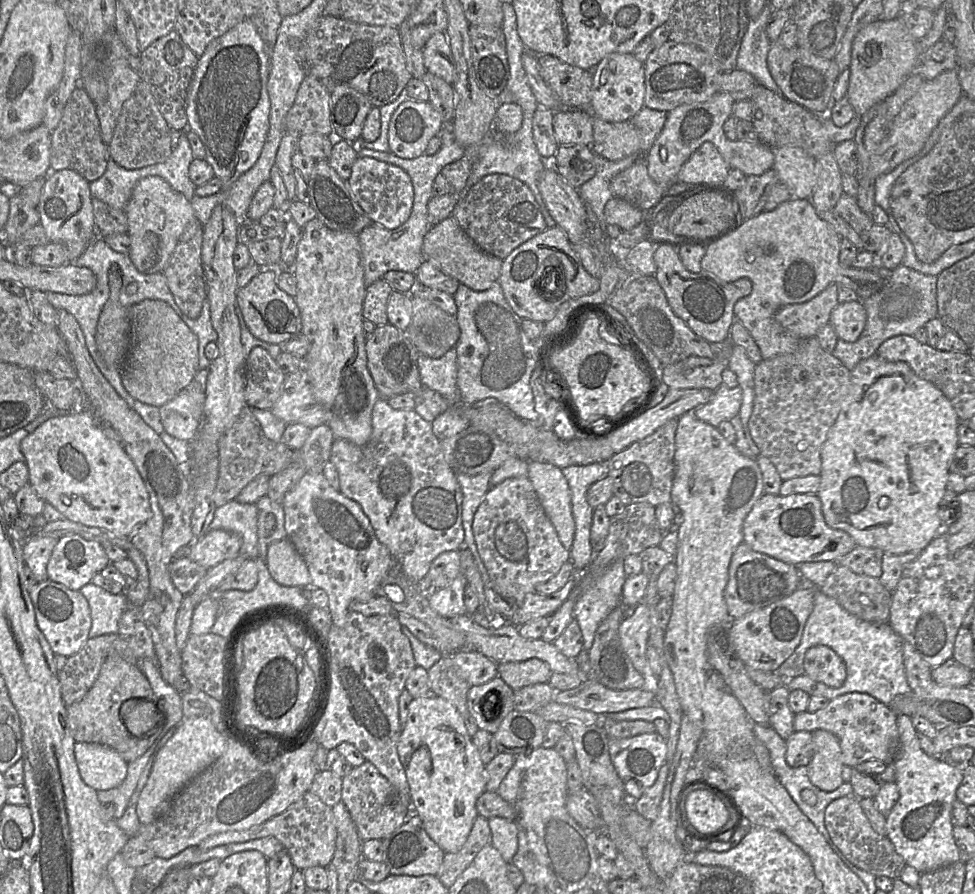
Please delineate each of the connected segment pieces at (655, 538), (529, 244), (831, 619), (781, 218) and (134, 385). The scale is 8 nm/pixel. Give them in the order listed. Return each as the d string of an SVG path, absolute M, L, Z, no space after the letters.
M639 502L639 503L625 505L621 513L611 517L609 532L605 539L604 547L598 553L594 554L594 551L593 551L593 558L590 564L587 566L587 568L585 568L585 570L583 570L582 572L577 572L578 574L576 573L576 576L574 577L575 585L573 589L571 590L565 602L549 617L548 626L544 630L543 635L541 637L542 640L548 643L553 643L555 639L557 639L563 633L565 628L573 619L572 613L578 599L581 597L581 595L584 592L586 592L589 588L591 588L594 585L596 580L611 566L612 563L614 563L619 559L624 559L628 555L639 555L639 553L641 553L646 548L659 546L663 538L663 534L665 532L668 532L668 531L662 531L658 524L658 521L655 515L655 507L649 503Z
M558 225L533 236L503 259L498 283L519 317L544 323L555 317L564 301L592 294L600 288L600 280L586 271Z
M819 590L814 594L813 611L805 624L801 641L792 655L778 668L776 671L777 674L786 681L804 675L803 664L805 653L809 648L816 645L827 646L842 658L846 666L847 676L844 684L836 688L841 690L841 695L853 692L866 693L876 700L890 705L898 695L906 694L911 691L903 663L904 641L891 628L889 623L875 624L860 620L842 608L834 599L826 596Z
M791 199L781 203L774 210L762 211L748 219L736 221L723 235L705 247L705 254L701 259L703 271L713 273L725 282L733 282L739 278L748 278L751 281L751 293L737 300L733 310L736 320L740 321L754 338L763 359L793 353L804 341L789 334L776 321L775 313L780 307L806 302L831 283L851 288L859 299L868 298L885 286L885 278L891 275L891 270L879 265L877 270L841 265L839 261L841 238L833 227L819 216L809 199Z
M146 299L130 308L130 347L121 367L122 380L136 400L161 407L186 389L199 371L198 338L165 301Z

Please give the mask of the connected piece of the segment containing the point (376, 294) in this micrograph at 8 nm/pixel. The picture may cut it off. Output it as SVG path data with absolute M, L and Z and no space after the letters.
M382 278L366 288L362 315L376 326L388 323L387 302L394 289Z

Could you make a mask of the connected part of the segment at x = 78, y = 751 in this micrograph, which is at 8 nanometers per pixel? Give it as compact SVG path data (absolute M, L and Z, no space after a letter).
M75 742L74 755L82 780L96 791L115 788L126 777L127 762L109 746Z

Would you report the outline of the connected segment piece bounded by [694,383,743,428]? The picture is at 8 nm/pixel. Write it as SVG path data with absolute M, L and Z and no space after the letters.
M722 383L714 390L708 403L694 409L694 414L699 420L717 428L720 422L730 421L739 415L742 400L743 393L739 386L729 388Z

